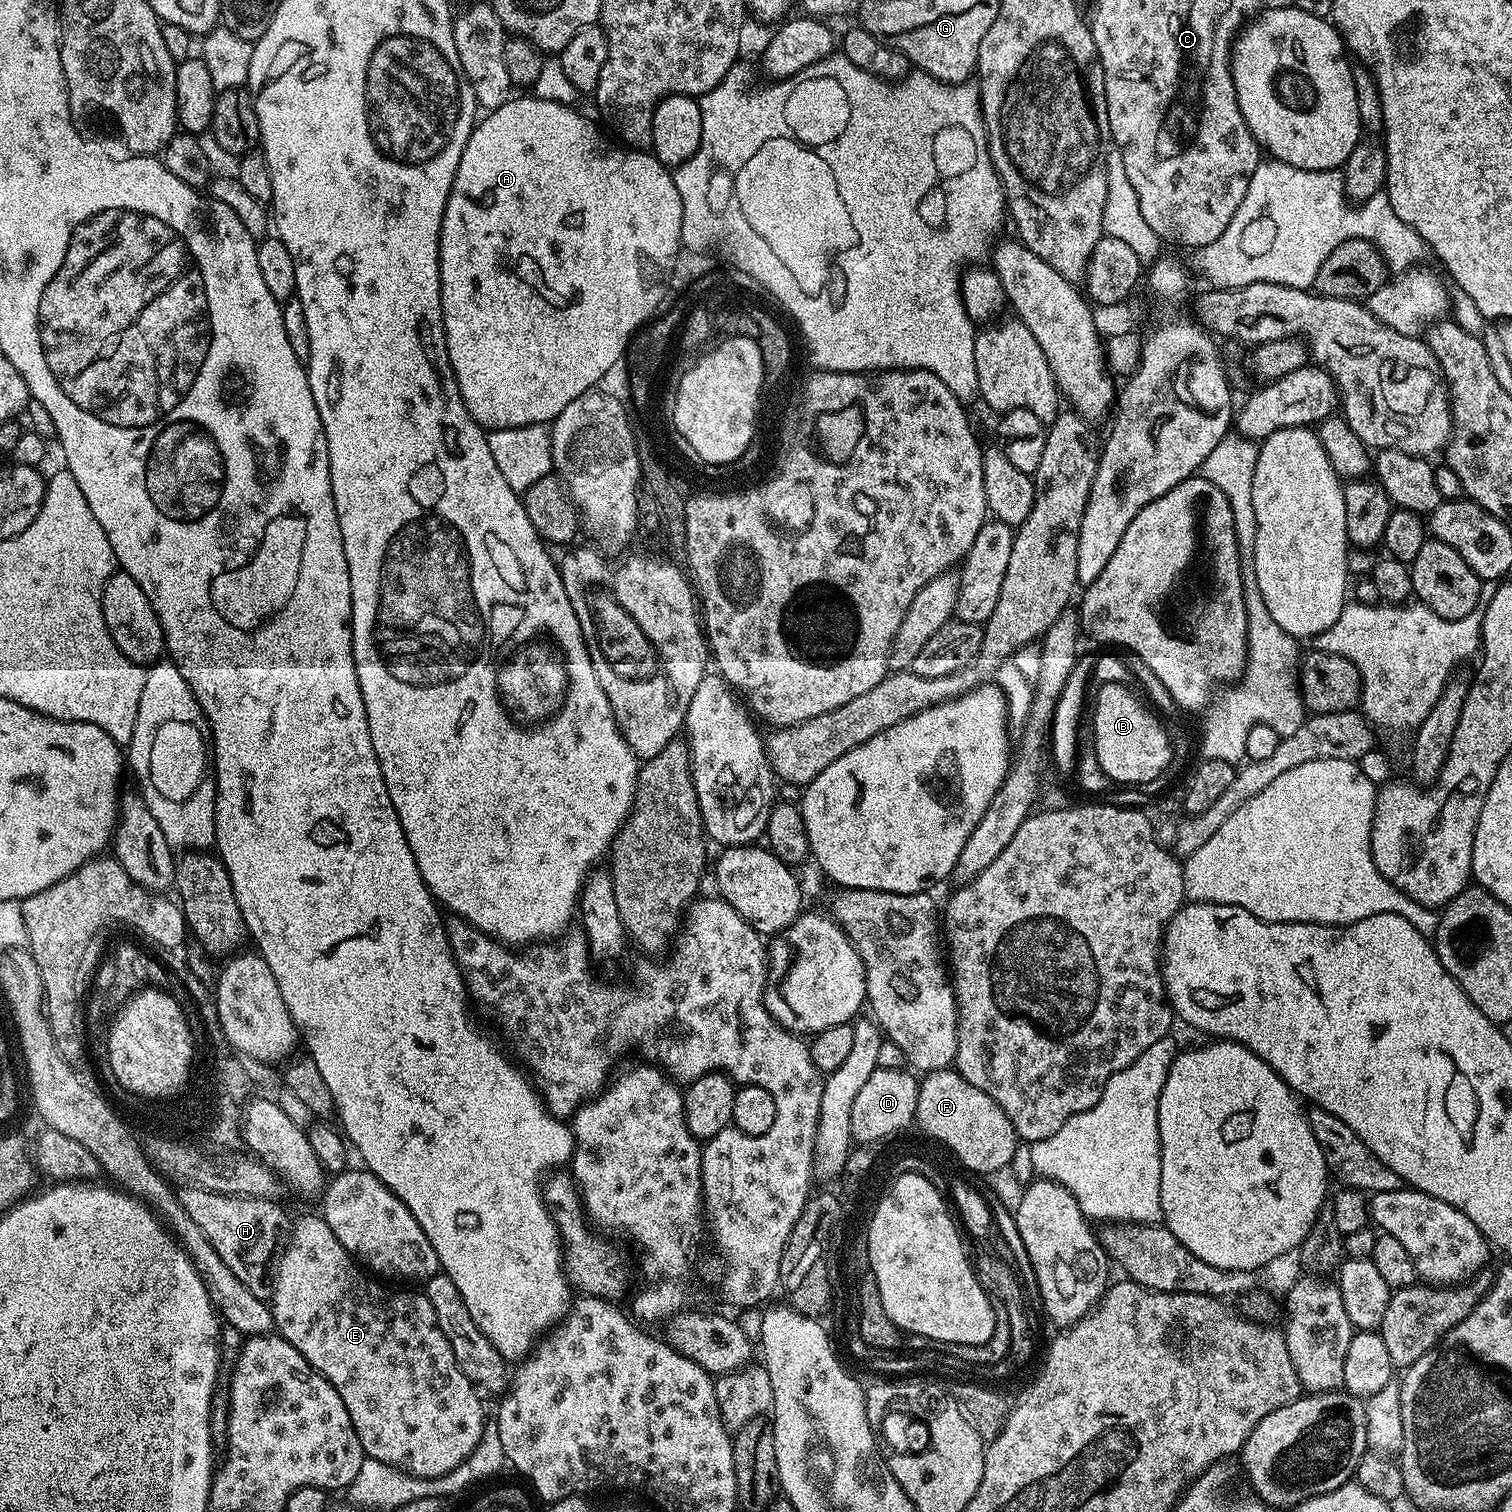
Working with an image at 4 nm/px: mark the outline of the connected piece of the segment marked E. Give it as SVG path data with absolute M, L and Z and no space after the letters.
M323 1215L302 1217L297 1224L295 1221L291 1225L287 1245L279 1257L278 1267L274 1272L274 1283L271 1285L271 1288L273 1287L272 1300L270 1296L272 1323L275 1331L288 1340L290 1346L294 1346L294 1350L298 1350L298 1354L302 1354L302 1358L306 1358L306 1362L310 1362L310 1366L314 1370L318 1370L318 1374L322 1374L322 1378L326 1378L326 1382L330 1382L330 1386L334 1386L334 1390L338 1390L338 1398L342 1398L342 1402L346 1406L346 1414L350 1414L350 1422L358 1434L358 1442L362 1442L362 1450L367 1459L386 1462L390 1466L410 1473L411 1476L423 1476L426 1480L435 1480L436 1477L444 1476L450 1470L458 1467L472 1453L474 1446L478 1446L486 1423L484 1408L480 1405L483 1404L482 1398L474 1390L470 1378L466 1378L466 1374L462 1374L462 1370L454 1358L454 1350L450 1346L446 1334L442 1334L442 1330L438 1326L438 1318L434 1314L434 1306L428 1295L423 1291L399 1292L396 1288L387 1288L386 1285L379 1284L379 1279L371 1280L367 1275L372 1277L357 1263L351 1253L339 1244L334 1236L334 1231L330 1230Z

